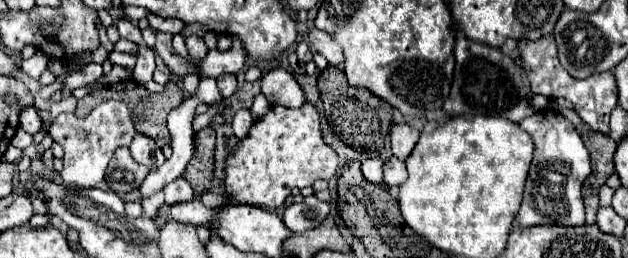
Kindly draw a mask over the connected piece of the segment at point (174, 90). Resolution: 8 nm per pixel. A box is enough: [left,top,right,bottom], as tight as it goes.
[74,81,184,145]

